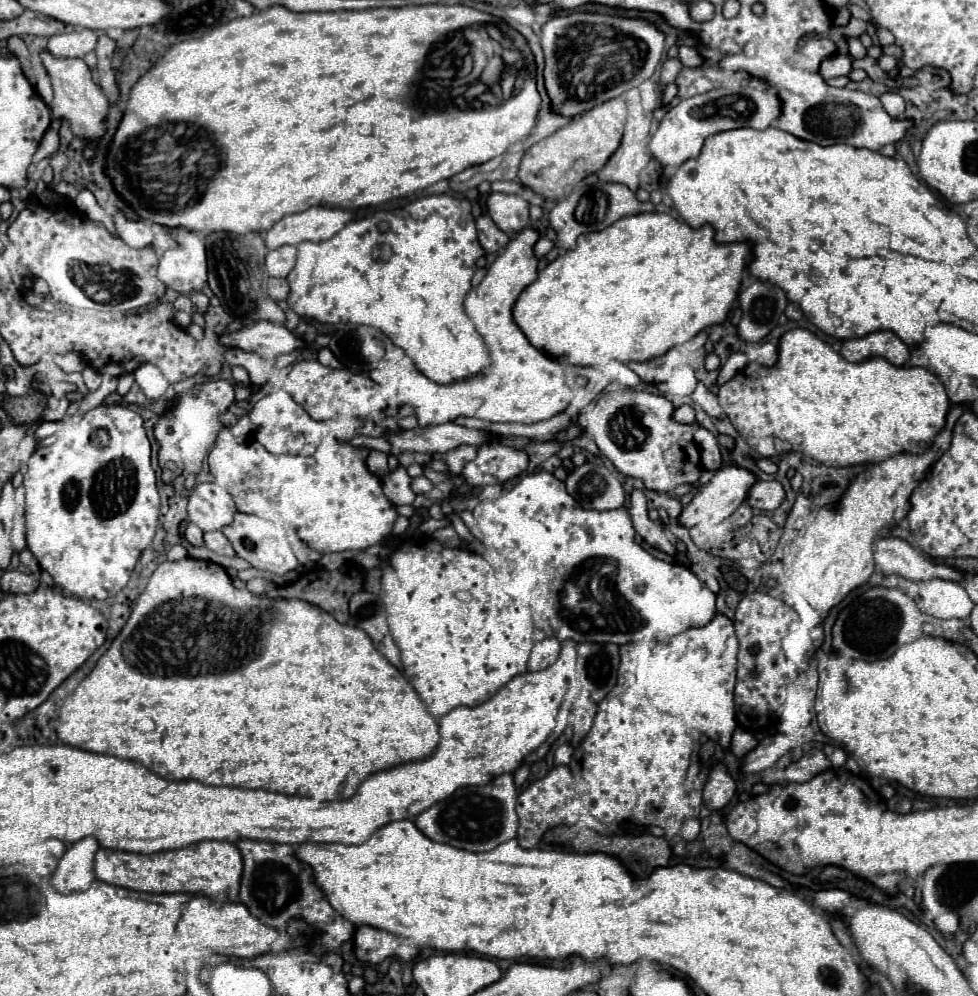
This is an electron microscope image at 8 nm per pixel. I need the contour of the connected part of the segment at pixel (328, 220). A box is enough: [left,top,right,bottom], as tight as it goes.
[266,207,354,249]

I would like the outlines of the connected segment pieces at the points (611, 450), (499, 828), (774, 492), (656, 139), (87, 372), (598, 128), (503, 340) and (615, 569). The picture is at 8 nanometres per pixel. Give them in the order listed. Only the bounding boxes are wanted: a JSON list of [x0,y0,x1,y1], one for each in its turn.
[[584,389,702,491],[416,773,518,851],[748,481,786,511],[648,87,780,167],[82,367,102,391],[518,97,626,199],[384,227,574,427],[470,471,716,645]]

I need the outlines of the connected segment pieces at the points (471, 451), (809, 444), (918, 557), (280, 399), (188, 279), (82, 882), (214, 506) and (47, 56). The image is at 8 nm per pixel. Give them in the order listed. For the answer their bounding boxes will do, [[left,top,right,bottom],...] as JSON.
[[444,445,478,475],[718,327,950,467],[874,537,960,581],[250,391,324,455],[158,227,208,295],[50,839,98,893],[188,483,236,531],[40,51,108,161]]

